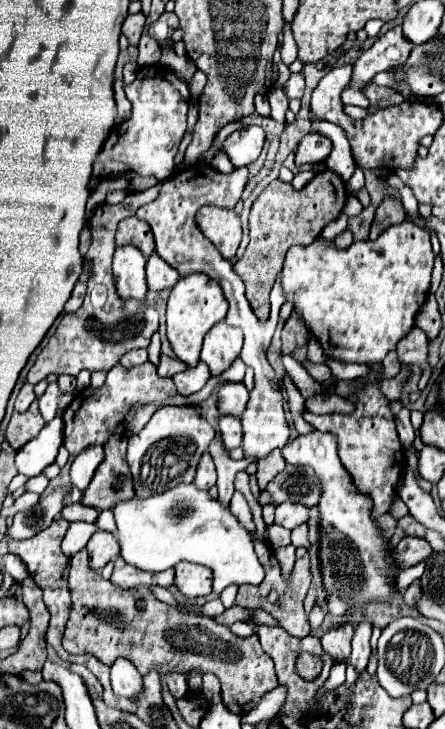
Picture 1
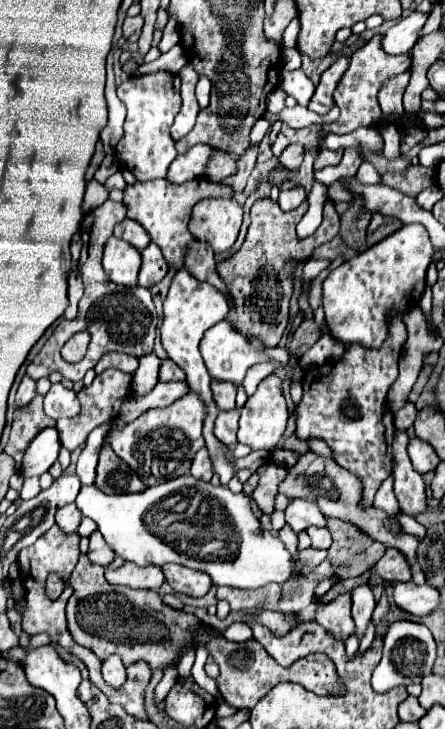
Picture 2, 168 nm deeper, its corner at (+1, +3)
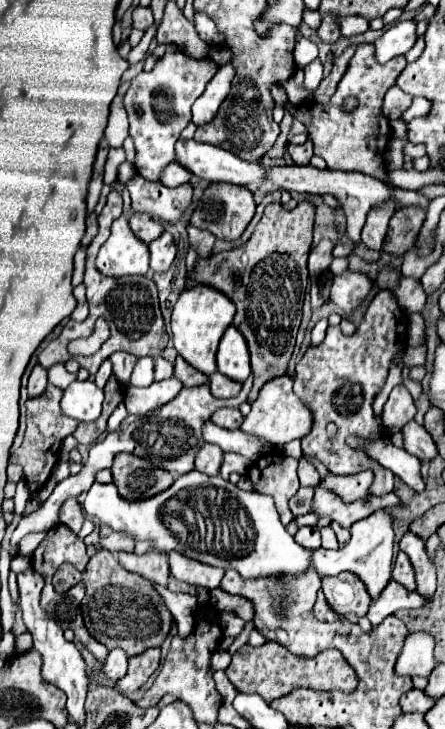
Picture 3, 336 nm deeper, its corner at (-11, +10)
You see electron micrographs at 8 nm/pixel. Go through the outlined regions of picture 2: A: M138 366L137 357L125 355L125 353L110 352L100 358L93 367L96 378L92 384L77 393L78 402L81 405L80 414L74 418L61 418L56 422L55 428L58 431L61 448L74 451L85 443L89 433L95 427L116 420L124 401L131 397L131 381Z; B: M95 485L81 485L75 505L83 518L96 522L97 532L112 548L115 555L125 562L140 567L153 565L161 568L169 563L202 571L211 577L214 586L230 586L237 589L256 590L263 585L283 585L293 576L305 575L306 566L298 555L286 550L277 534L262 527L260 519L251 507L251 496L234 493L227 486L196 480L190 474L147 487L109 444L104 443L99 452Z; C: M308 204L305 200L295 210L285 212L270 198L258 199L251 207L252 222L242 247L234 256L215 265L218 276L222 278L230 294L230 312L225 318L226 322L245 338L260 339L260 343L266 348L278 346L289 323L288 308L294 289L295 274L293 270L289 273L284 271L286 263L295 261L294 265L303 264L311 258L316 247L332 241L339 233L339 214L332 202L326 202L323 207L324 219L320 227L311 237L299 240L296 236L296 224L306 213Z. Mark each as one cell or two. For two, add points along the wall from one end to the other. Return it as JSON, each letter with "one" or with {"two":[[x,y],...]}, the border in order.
{"A":{"two":[[96,374],[106,368],[114,367],[132,376]]},"B":{"two":[[94,486],[107,493],[139,492],[147,487]]},"C":"one"}

